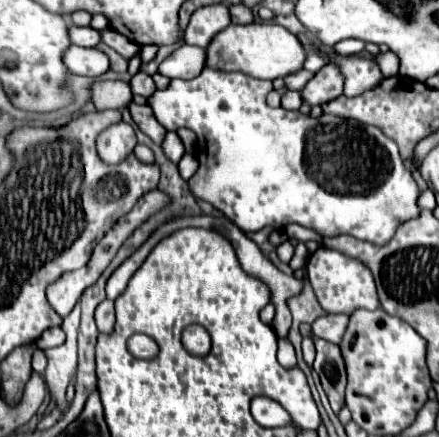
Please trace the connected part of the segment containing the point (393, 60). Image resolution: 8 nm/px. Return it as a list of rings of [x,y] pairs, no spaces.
[[[364,50],[362,53],[359,53],[359,55],[376,59],[384,77],[397,75],[397,72],[399,71],[399,58],[392,51],[387,51],[385,53],[380,53],[377,56],[373,56]]]

